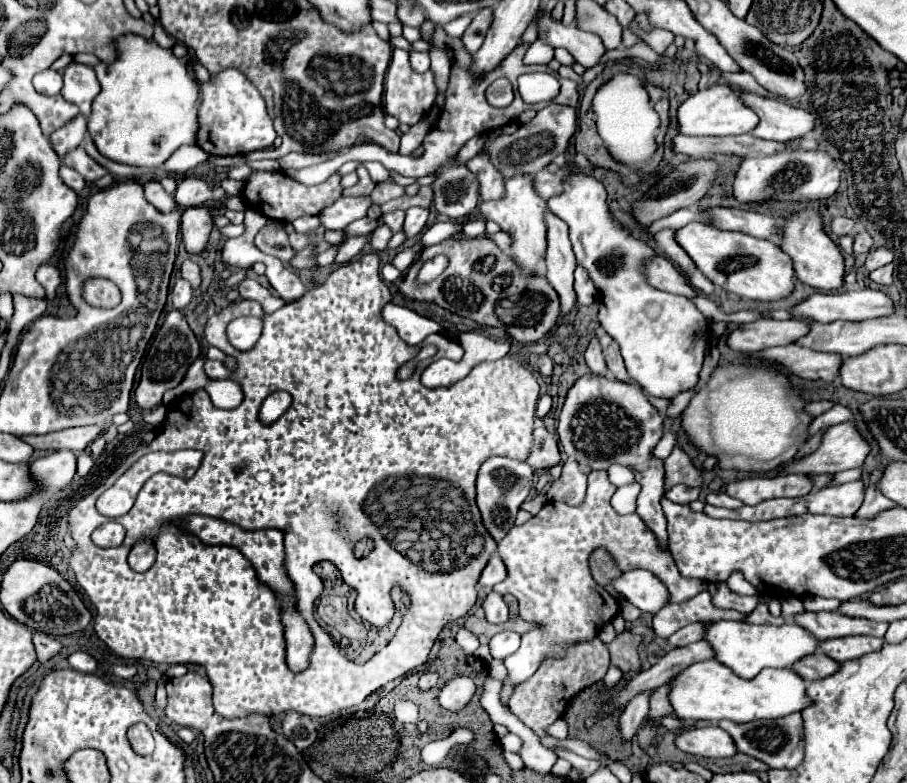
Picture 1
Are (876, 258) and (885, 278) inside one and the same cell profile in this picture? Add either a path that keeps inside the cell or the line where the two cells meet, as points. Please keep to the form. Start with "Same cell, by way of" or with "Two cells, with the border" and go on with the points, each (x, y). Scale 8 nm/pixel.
Two cells, with the border (867, 274), (870, 274), (873, 270), (877, 270), (877, 268), (882, 268), (883, 266), (892, 263)

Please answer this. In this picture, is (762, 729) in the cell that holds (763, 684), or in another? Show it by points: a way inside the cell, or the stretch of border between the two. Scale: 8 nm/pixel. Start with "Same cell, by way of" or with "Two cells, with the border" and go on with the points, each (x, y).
Two cells, with the border (718, 724), (721, 720), (724, 719), (732, 720), (736, 723), (747, 723), (762, 719), (782, 718), (792, 713), (801, 713)

